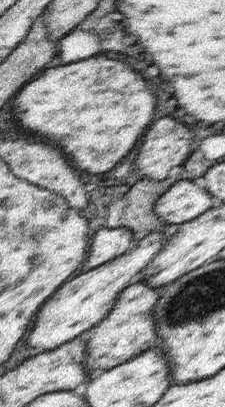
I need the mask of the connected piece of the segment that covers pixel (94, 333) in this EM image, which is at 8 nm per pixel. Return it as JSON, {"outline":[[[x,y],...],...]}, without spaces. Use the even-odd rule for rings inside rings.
{"outline":[[[146,281],[132,282],[119,294],[106,318],[85,333],[87,342],[85,367],[93,373],[93,376],[129,361],[146,349],[158,346],[159,338],[153,310],[165,287],[153,287],[147,285]]]}

